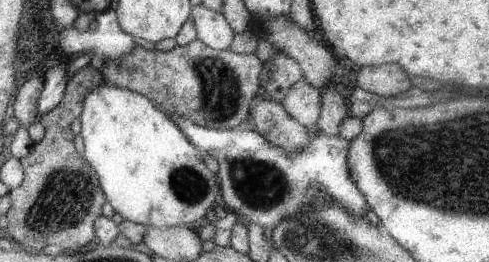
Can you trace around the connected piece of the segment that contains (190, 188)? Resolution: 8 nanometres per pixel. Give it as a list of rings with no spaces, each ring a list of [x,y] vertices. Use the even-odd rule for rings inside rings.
[[[100,81],[84,97],[78,121],[80,121],[79,136],[82,138],[84,144],[82,159],[86,161],[86,164],[91,168],[91,171],[97,176],[98,184],[105,201],[112,206],[114,212],[118,214],[122,220],[129,220],[136,224],[142,224],[145,227],[153,226],[160,228],[162,226],[185,226],[186,224],[192,224],[193,222],[198,221],[198,219],[205,217],[206,211],[213,209],[216,206],[214,197],[216,197],[216,193],[219,191],[219,186],[216,182],[215,175],[206,169],[201,160],[201,151],[196,150],[184,138],[184,135],[178,130],[178,127],[169,119],[169,117],[163,112],[160,112],[154,104],[152,104],[147,98],[144,98],[141,94]]]

